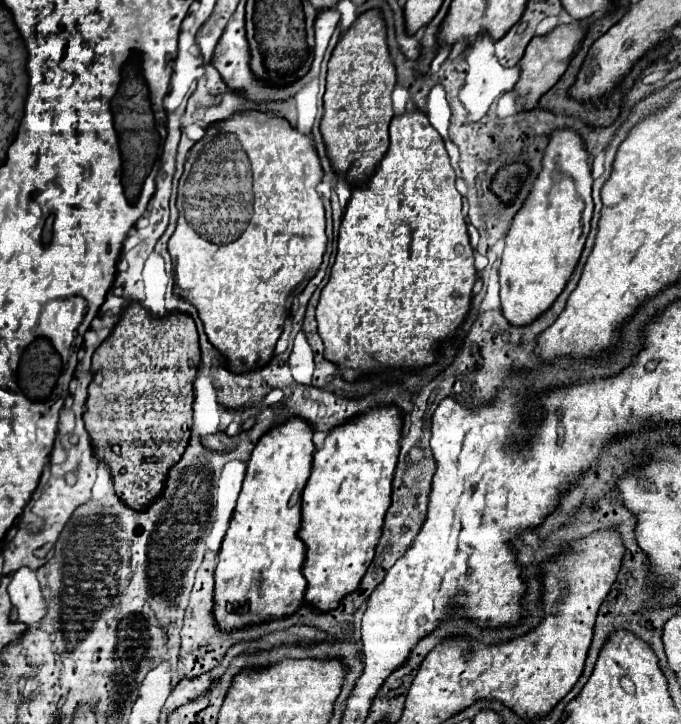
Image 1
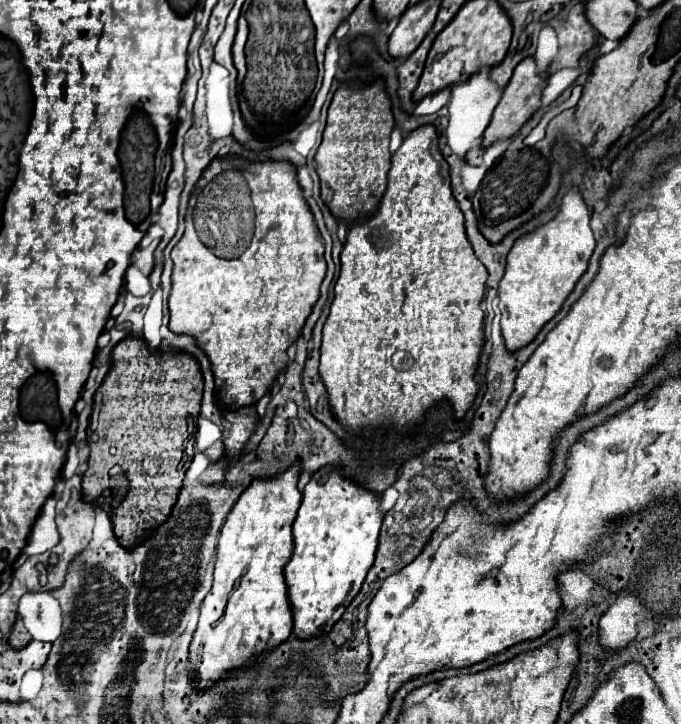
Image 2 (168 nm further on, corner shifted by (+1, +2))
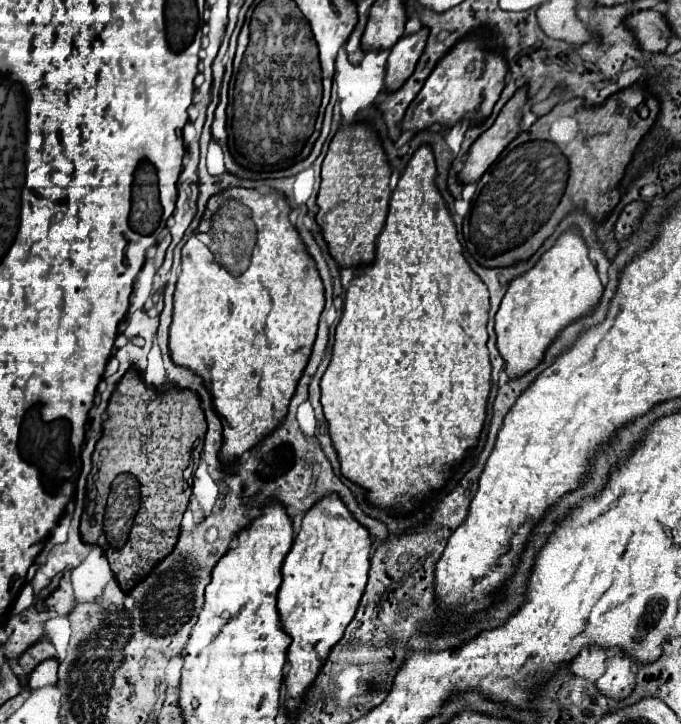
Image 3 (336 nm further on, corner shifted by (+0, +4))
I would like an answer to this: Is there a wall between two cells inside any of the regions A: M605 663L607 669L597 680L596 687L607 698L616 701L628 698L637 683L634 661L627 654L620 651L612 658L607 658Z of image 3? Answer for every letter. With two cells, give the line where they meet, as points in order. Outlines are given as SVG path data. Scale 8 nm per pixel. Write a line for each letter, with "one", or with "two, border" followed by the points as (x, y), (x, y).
A: one

